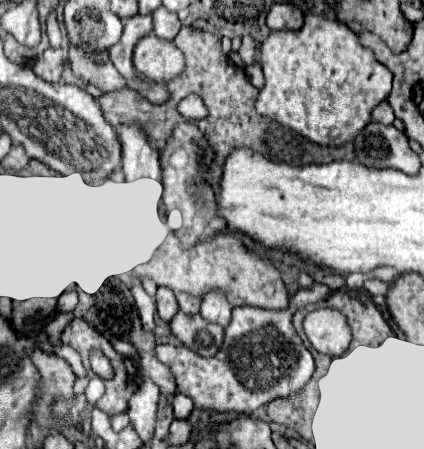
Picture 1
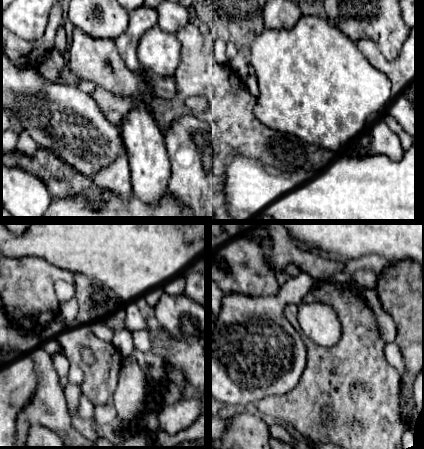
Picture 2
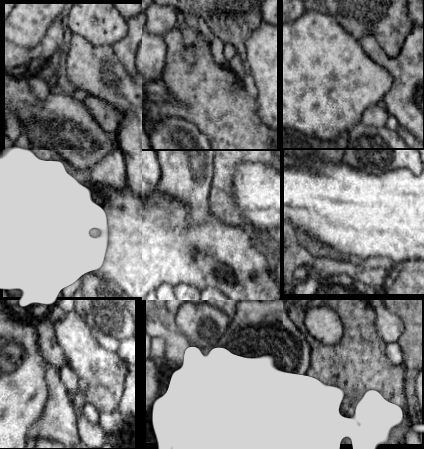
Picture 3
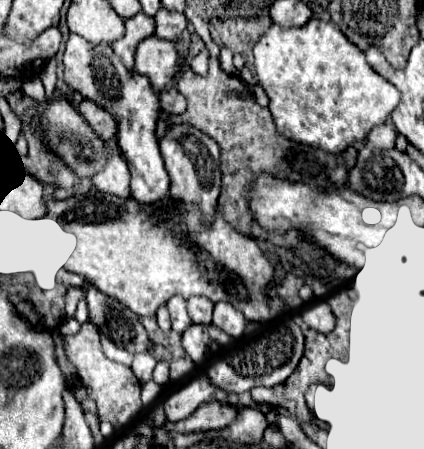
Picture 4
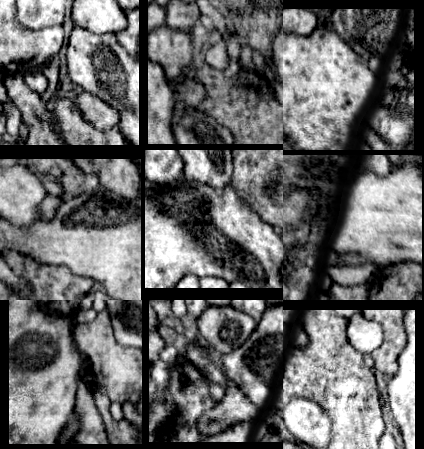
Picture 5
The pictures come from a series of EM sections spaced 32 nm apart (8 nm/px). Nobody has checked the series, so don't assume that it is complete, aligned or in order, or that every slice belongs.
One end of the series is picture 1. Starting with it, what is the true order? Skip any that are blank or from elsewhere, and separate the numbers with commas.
1, 2, 3, 4, 5

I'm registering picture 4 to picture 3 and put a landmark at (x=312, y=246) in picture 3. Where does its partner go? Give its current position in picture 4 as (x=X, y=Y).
(x=318, y=264)

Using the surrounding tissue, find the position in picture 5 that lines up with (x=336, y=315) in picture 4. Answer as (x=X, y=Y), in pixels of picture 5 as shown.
(x=313, y=332)

